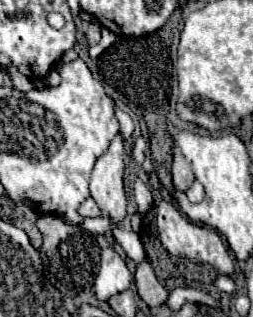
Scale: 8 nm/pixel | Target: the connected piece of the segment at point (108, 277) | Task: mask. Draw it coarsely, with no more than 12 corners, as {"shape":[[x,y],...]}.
{"shape":[[102,249],[94,283],[96,299],[108,301],[132,283],[124,259]]}

